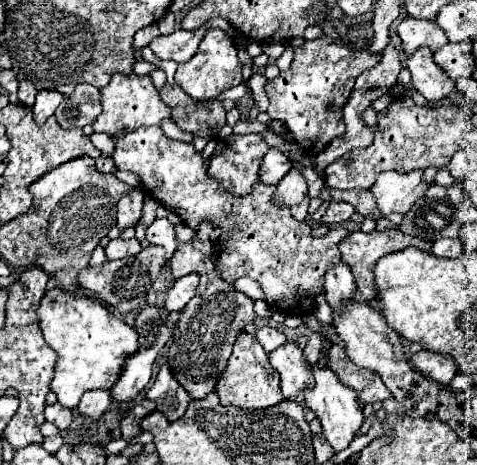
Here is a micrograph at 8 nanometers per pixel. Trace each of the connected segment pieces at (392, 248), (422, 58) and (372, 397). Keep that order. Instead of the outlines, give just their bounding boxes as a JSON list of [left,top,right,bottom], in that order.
[[340,229,430,301],[406,49,456,101],[330,345,392,405]]

